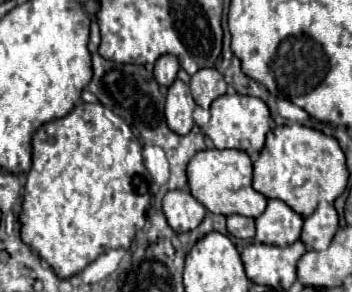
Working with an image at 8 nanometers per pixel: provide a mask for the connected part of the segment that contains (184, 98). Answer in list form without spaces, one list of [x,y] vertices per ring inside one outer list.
[[[176,79],[176,83],[168,87],[168,95],[166,95],[164,115],[166,115],[168,127],[178,135],[188,135],[190,129],[194,127],[194,119],[192,119],[194,109],[196,109],[196,103],[190,95],[188,85]]]

